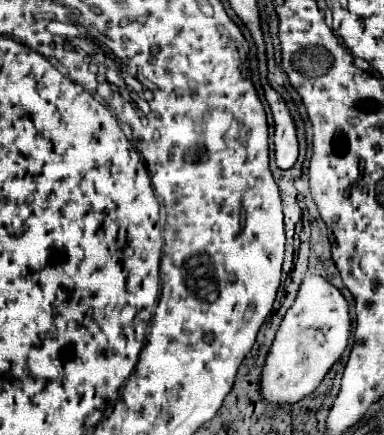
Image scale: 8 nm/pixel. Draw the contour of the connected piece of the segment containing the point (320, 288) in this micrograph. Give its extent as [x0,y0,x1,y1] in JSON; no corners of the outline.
[260,274,352,406]

